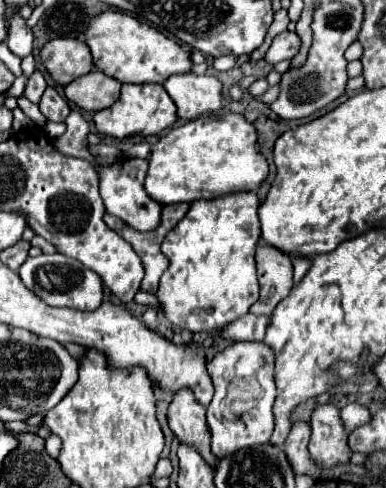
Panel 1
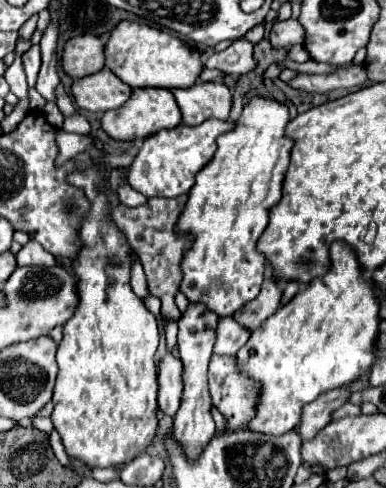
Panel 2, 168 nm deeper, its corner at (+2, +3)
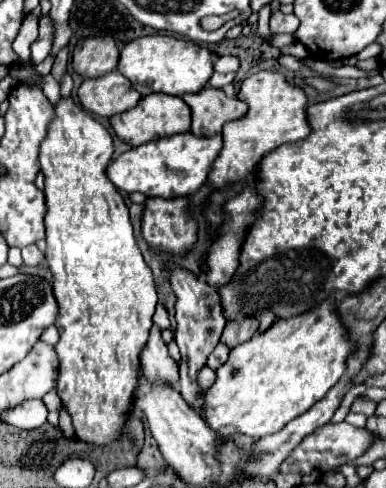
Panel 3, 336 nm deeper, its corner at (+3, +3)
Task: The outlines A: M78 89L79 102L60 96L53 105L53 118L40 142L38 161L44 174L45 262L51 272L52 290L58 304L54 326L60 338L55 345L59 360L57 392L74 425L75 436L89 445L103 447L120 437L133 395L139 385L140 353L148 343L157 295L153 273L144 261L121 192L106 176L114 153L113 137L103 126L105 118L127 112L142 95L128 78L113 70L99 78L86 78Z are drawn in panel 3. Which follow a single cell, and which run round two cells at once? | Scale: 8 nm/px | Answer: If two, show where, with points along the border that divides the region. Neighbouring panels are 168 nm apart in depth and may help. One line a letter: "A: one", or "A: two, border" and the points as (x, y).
A: two, border (78, 103), (90, 111), (102, 120)

